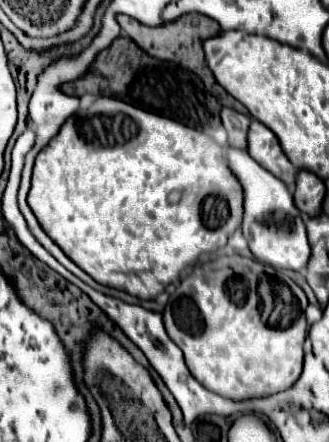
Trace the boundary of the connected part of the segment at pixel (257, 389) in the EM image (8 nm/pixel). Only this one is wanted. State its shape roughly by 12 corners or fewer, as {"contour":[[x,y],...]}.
{"contour":[[244,256],[196,266],[162,312],[192,376],[230,400],[302,374],[306,316],[268,312]]}

